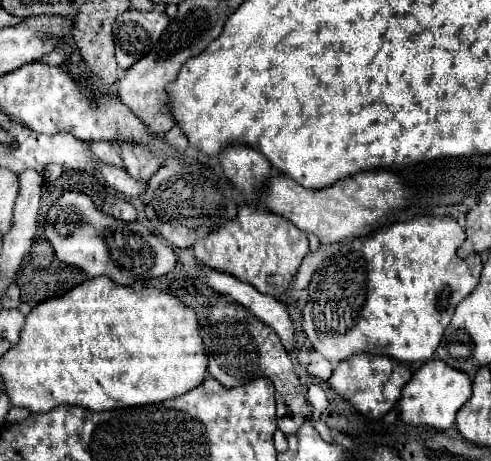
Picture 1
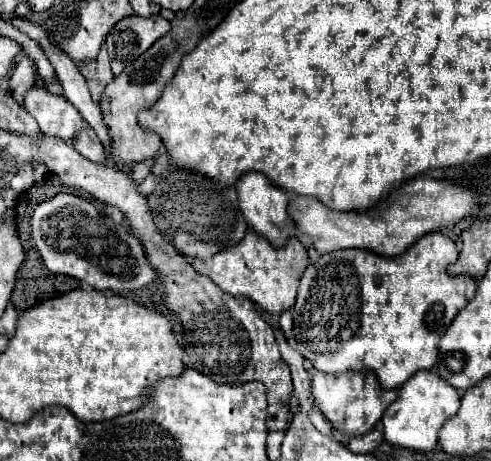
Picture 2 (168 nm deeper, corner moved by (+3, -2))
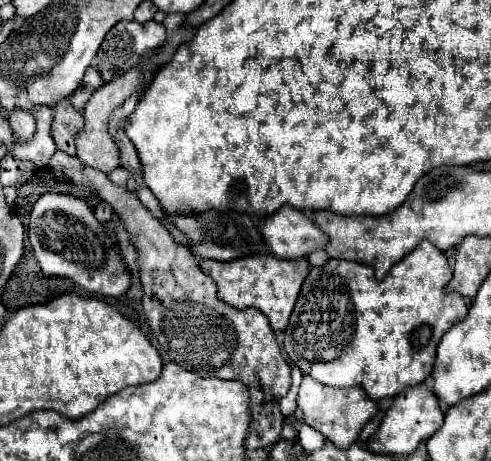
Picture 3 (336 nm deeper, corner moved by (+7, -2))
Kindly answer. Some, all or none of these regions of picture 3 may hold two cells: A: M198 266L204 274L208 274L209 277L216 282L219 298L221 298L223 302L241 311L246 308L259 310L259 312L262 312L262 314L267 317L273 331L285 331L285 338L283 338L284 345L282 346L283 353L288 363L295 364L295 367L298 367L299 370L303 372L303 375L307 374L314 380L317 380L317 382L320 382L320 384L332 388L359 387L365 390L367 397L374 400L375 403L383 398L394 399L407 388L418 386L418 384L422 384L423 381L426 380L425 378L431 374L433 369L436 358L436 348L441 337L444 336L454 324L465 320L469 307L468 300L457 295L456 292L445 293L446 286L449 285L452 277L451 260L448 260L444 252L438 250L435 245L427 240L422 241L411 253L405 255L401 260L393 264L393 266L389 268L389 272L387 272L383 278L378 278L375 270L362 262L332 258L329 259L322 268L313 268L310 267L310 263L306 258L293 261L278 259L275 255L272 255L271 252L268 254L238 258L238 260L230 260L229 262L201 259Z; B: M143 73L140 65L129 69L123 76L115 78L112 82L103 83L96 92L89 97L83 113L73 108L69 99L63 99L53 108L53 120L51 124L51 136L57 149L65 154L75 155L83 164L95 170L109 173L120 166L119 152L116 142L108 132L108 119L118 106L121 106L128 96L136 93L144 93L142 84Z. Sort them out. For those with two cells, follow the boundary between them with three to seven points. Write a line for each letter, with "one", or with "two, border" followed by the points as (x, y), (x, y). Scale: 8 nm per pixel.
A: two, border (310, 267), (300, 287), (285, 330)
B: two, border (82, 113), (82, 127), (74, 136), (74, 154)

